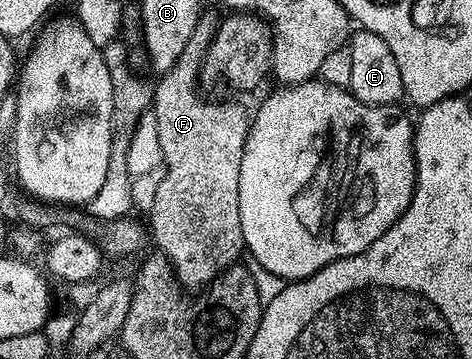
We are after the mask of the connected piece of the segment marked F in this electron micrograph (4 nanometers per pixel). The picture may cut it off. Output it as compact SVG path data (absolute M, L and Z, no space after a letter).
M206 20L199 21L176 64L159 77L162 78L159 82L153 83L152 113L160 138L162 166L166 170L148 211L148 234L158 245L157 253L163 254L173 266L178 285L190 292L209 286L244 254L240 228L240 160L252 114L238 102L209 106L201 98L200 71L211 37L212 26Z

